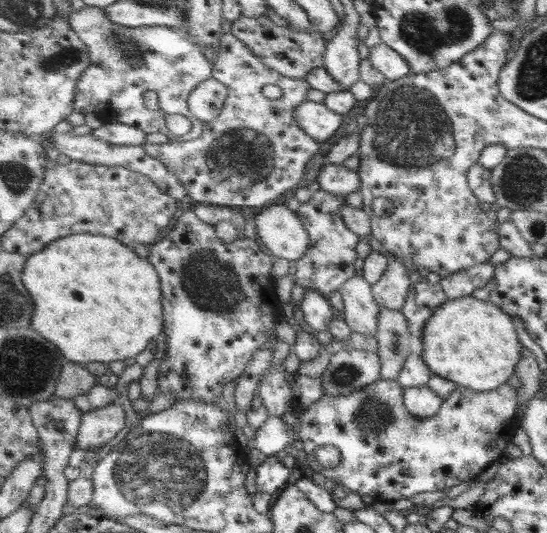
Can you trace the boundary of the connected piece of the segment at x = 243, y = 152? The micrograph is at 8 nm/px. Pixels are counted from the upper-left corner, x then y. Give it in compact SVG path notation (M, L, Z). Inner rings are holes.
M231 33L225 34L221 41L212 77L228 87L228 99L221 114L207 123L202 136L191 141L169 139L166 143L143 146L151 157L180 177L195 203L234 209L244 205L256 211L275 204L281 195L289 196L291 189L301 183L307 163L321 149L317 140L299 125L295 115L295 110L307 101L311 84L267 67ZM269 83L282 90L279 99L263 95L263 87Z

